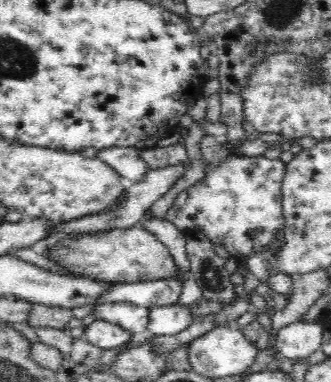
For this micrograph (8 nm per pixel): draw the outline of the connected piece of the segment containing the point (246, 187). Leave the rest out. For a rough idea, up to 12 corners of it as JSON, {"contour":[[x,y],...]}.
{"contour":[[281,159],[208,165],[164,216],[239,259],[285,229]]}

